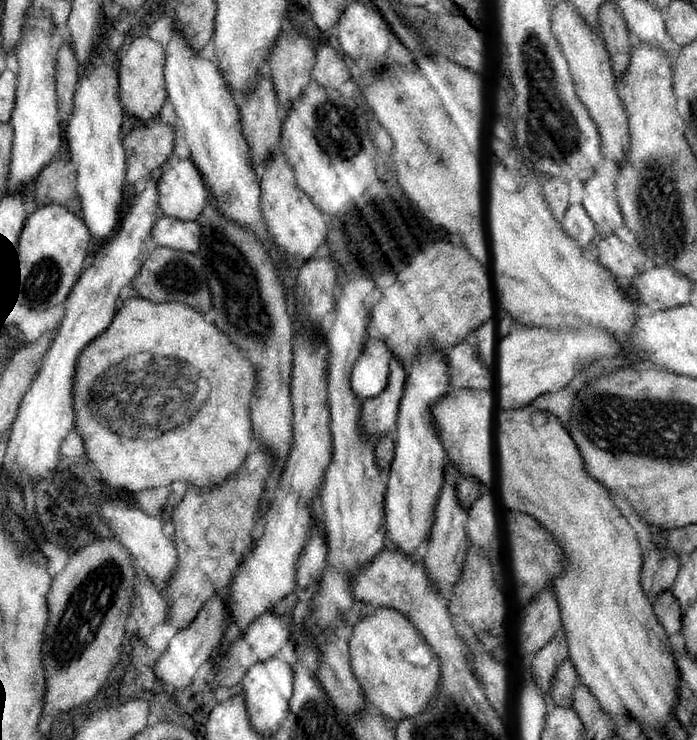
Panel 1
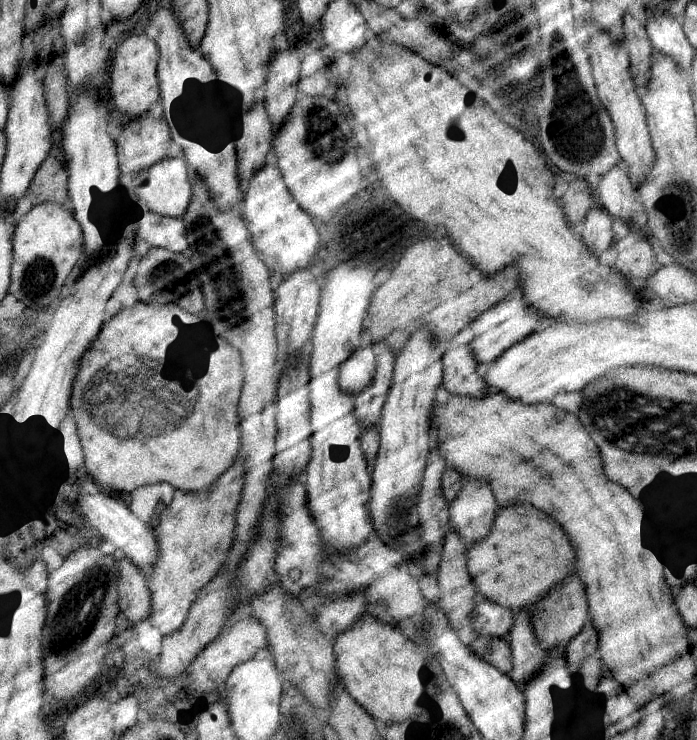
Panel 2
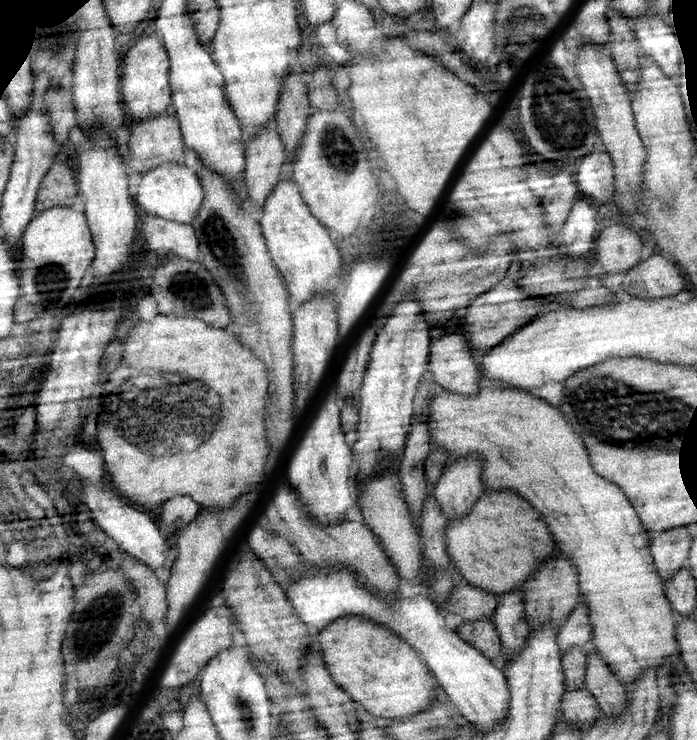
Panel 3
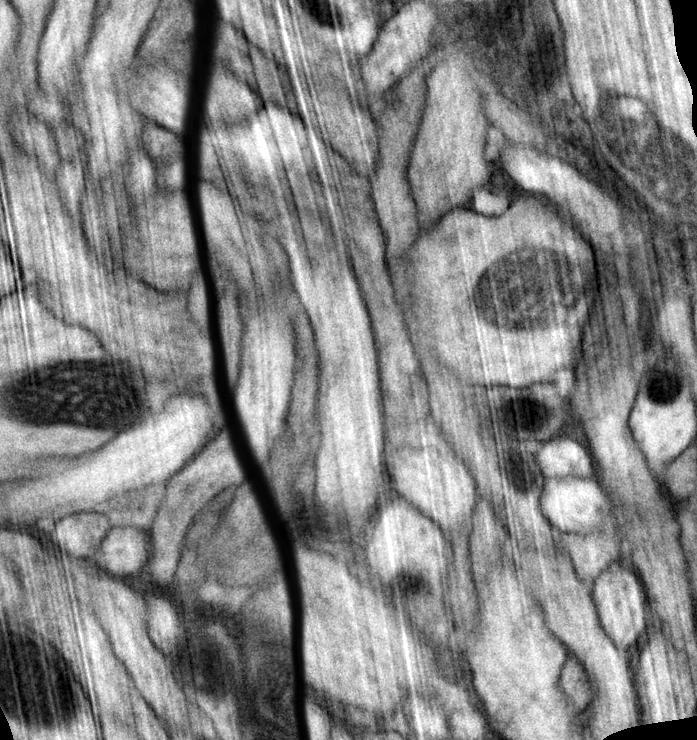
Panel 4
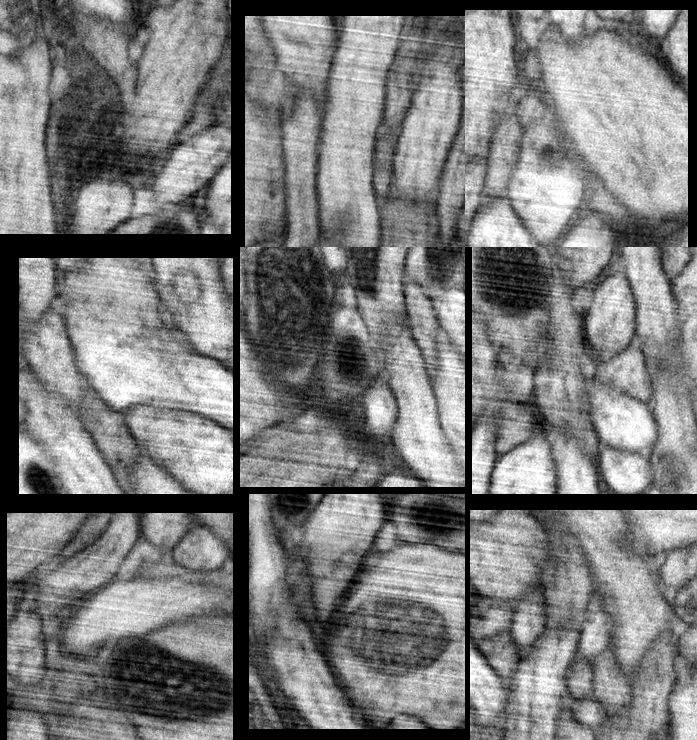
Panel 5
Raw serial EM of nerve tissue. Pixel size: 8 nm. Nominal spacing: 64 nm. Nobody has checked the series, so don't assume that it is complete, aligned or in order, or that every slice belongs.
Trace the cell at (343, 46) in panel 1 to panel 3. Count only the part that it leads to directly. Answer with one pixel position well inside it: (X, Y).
(354, 26)

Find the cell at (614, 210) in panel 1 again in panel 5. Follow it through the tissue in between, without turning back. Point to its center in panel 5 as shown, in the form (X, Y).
(380, 406)

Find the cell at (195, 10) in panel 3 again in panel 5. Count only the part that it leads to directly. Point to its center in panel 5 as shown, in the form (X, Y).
(677, 251)

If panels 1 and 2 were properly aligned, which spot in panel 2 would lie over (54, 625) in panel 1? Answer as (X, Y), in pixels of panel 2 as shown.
(48, 625)

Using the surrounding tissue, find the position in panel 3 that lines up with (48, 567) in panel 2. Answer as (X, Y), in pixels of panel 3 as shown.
(68, 580)

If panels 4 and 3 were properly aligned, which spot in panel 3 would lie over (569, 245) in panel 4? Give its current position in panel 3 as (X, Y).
(118, 446)

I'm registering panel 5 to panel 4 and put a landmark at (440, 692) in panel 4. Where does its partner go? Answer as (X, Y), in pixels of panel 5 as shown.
(547, 42)

